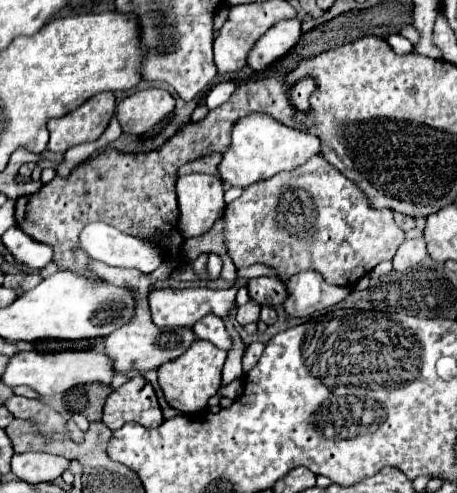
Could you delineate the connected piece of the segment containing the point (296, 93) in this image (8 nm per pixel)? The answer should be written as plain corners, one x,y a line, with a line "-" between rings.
300,82
298,86
292,88
292,100
296,106
302,106
302,110
308,108
308,96
312,94
314,84
312,82

